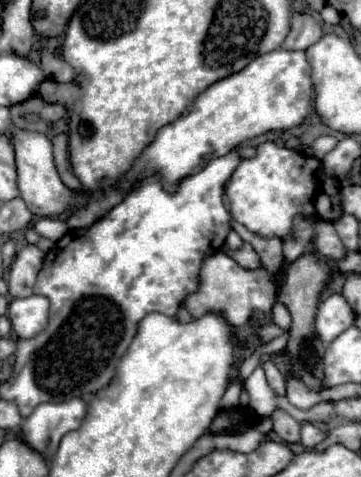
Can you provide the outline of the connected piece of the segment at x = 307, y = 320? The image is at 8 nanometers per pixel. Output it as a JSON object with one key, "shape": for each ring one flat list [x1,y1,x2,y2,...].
{"shape":[[302,254,296,262,282,266,284,272,284,282,280,284,280,292,278,298,286,304,286,308,292,314,292,326,290,326,290,334,288,334,288,344,284,350,274,352,270,356,284,356,290,354,292,362,290,362,290,374,300,378,308,390,312,392,320,392,326,386,322,384,324,378,324,346,322,342,316,338,314,332,314,316,316,316,316,304,318,304,318,294,324,288,324,284,328,282,328,266,320,264,316,256,312,254]]}

